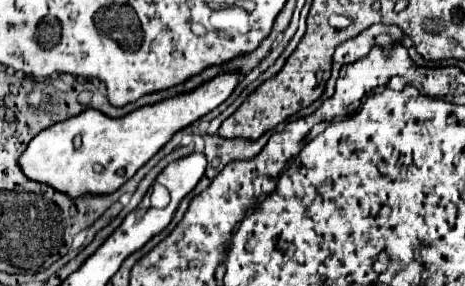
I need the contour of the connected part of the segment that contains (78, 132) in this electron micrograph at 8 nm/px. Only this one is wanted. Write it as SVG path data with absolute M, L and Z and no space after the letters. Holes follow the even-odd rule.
M239 72L221 74L189 94L181 94L153 106L143 106L117 120L99 114L97 110L85 110L79 116L57 122L39 132L19 156L19 168L29 180L47 184L51 188L55 188L57 178L57 190L71 198L85 194L111 194L119 190L143 164L147 164L175 132L187 128L225 102L239 80ZM75 136L83 138L83 146L79 150L73 148Z

